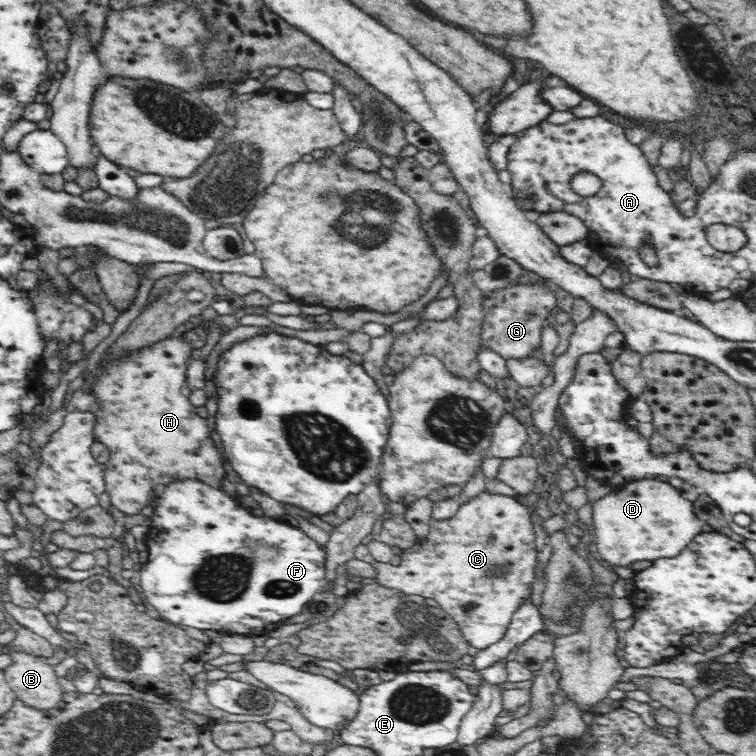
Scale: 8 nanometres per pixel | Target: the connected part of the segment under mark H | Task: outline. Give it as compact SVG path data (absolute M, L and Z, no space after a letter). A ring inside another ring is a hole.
M166 337L154 346L136 350L128 356L120 356L110 366L104 367L95 378L91 395L100 402L95 414L95 441L109 448L110 458L105 465L105 492L110 495L111 504L126 515L147 512L152 500L150 490L158 484L192 478L210 484L222 486L226 470L222 470L223 457L218 446L210 437L206 420L196 414L196 407L190 402L191 392L186 381L187 363L193 348L181 337Z

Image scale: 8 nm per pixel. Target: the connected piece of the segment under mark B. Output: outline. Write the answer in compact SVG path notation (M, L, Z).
M12 651L11 665L3 669L5 679L18 700L37 710L52 710L64 692L54 666L35 655Z

